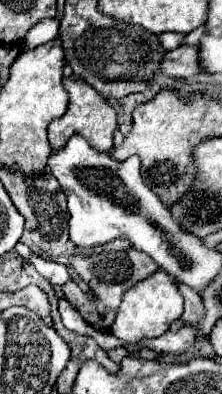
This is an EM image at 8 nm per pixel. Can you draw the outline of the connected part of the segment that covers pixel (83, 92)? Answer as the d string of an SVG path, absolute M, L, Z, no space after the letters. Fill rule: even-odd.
M74 74L64 78L62 80L68 96L70 96L70 102L68 102L68 110L62 118L56 118L50 122L48 126L48 140L50 140L50 146L54 150L60 150L66 146L68 138L74 136L74 134L80 134L88 140L88 144L98 150L98 152L108 152L108 148L112 148L112 134L114 130L118 128L118 116L116 116L116 110L110 108L110 104L96 92L92 90L92 86L88 86L88 82L84 82L82 78L76 78Z

